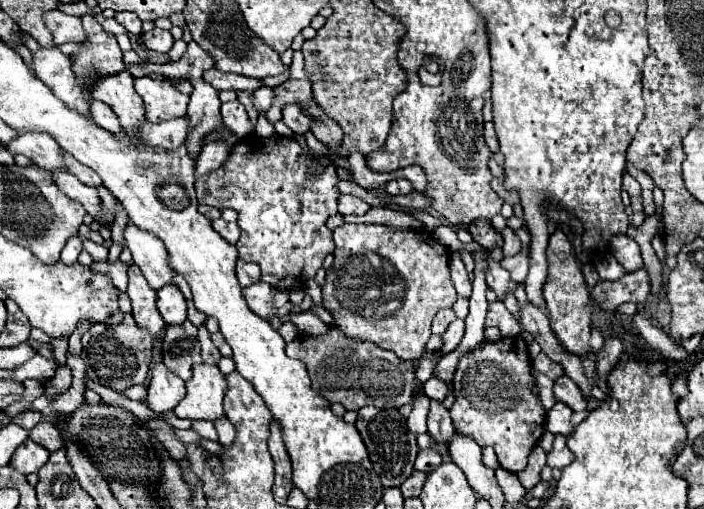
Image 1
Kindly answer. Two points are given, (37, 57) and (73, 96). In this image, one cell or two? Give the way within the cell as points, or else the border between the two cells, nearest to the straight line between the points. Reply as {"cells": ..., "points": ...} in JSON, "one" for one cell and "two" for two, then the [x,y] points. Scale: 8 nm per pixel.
{"cells":"one","points":[[69,96]]}

